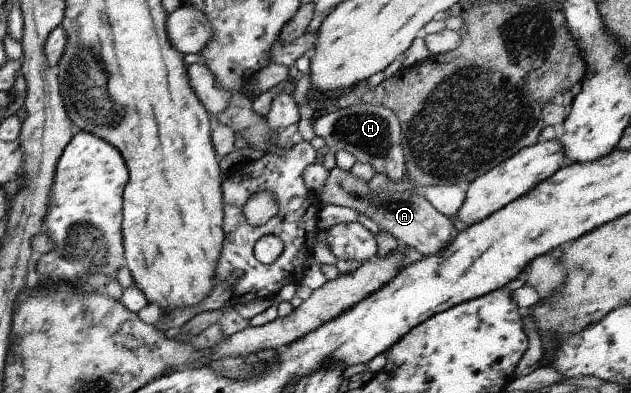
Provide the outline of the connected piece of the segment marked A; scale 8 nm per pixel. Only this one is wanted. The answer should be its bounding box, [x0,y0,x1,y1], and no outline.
[316,166,458,256]

